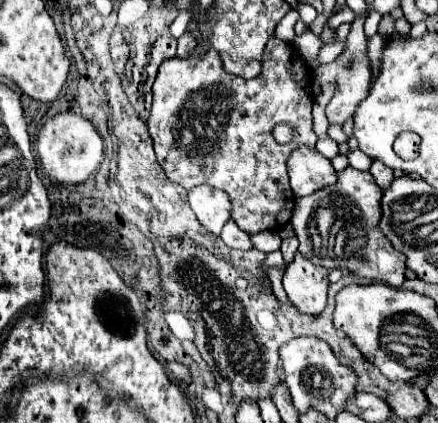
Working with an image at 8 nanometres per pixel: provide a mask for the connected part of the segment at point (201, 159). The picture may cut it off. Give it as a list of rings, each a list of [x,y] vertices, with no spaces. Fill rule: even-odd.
[[[271,37],[265,49],[263,71],[255,79],[243,79],[223,69],[219,53],[209,41],[197,43],[187,59],[173,57],[161,63],[157,79],[153,83],[153,107],[147,119],[149,135],[155,143],[155,153],[165,175],[185,187],[187,191],[197,185],[209,185],[225,191],[231,197],[233,221],[249,235],[259,231],[283,229],[295,205],[295,195],[289,187],[285,161],[297,145],[315,147],[317,135],[313,133],[313,95],[311,95],[311,69],[301,59],[291,43]],[[277,123],[289,123],[293,127],[293,139],[285,145],[273,139],[273,127]]]

